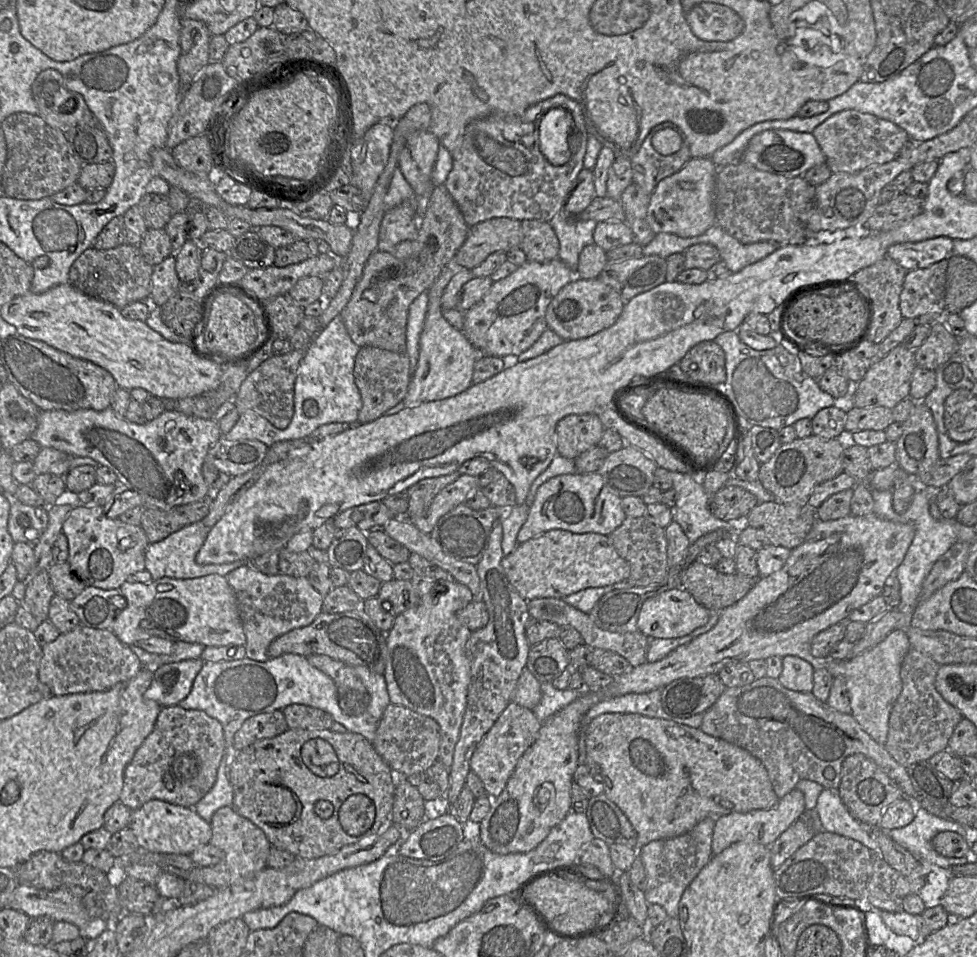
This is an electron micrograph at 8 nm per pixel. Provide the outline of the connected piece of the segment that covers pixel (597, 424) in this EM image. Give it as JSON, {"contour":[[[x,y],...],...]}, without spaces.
{"contour":[[[593,413],[564,417],[556,425],[557,453],[574,460],[584,451],[597,446],[604,429],[598,415]]]}

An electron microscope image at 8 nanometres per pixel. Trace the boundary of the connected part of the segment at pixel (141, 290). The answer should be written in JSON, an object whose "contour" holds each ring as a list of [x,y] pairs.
{"contour":[[[122,244],[112,249],[86,249],[71,265],[69,283],[84,294],[109,302],[118,309],[148,300],[152,290],[153,267],[142,256],[138,246]]]}

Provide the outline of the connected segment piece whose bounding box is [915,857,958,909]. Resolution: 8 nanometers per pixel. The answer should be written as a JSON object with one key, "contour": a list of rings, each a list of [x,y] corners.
{"contour":[[[915,857],[915,859],[922,865],[925,877],[925,884],[918,895],[922,899],[925,909],[936,907],[940,905],[950,879],[958,875],[953,874],[950,869],[939,867],[923,858]]]}

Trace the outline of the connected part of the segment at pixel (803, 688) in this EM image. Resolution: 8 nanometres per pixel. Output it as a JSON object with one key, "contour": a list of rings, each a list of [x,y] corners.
{"contour":[[[797,656],[783,657],[783,670],[778,680],[787,689],[796,692],[811,692],[814,667]]]}

